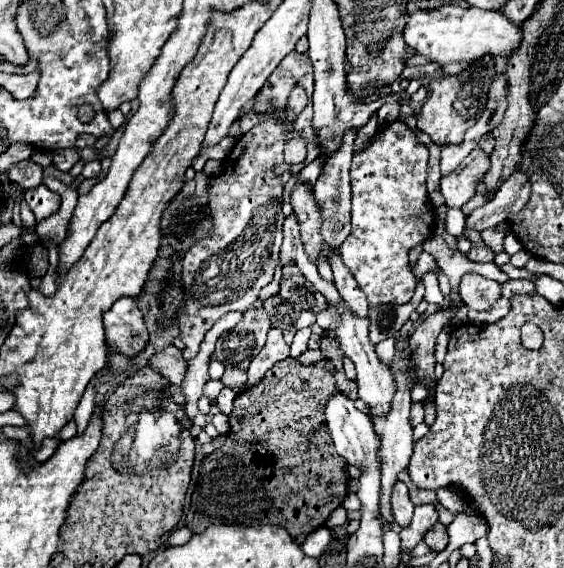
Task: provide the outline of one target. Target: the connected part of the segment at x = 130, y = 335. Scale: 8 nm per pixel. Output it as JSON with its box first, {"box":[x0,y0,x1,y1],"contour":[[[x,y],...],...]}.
{"box":[103,297,149,357],"contour":[[[119,297],[111,309],[103,313],[103,325],[107,343],[117,347],[117,351],[127,357],[141,353],[149,341],[143,313],[133,297]]]}

